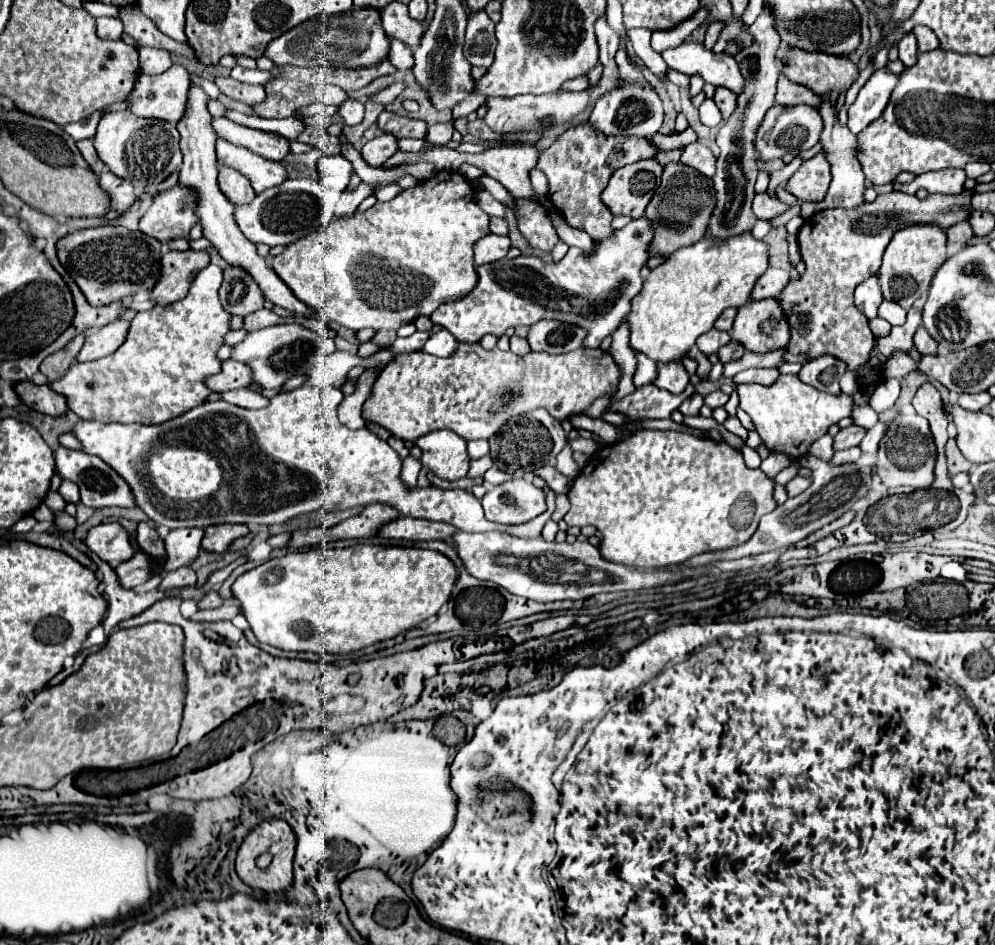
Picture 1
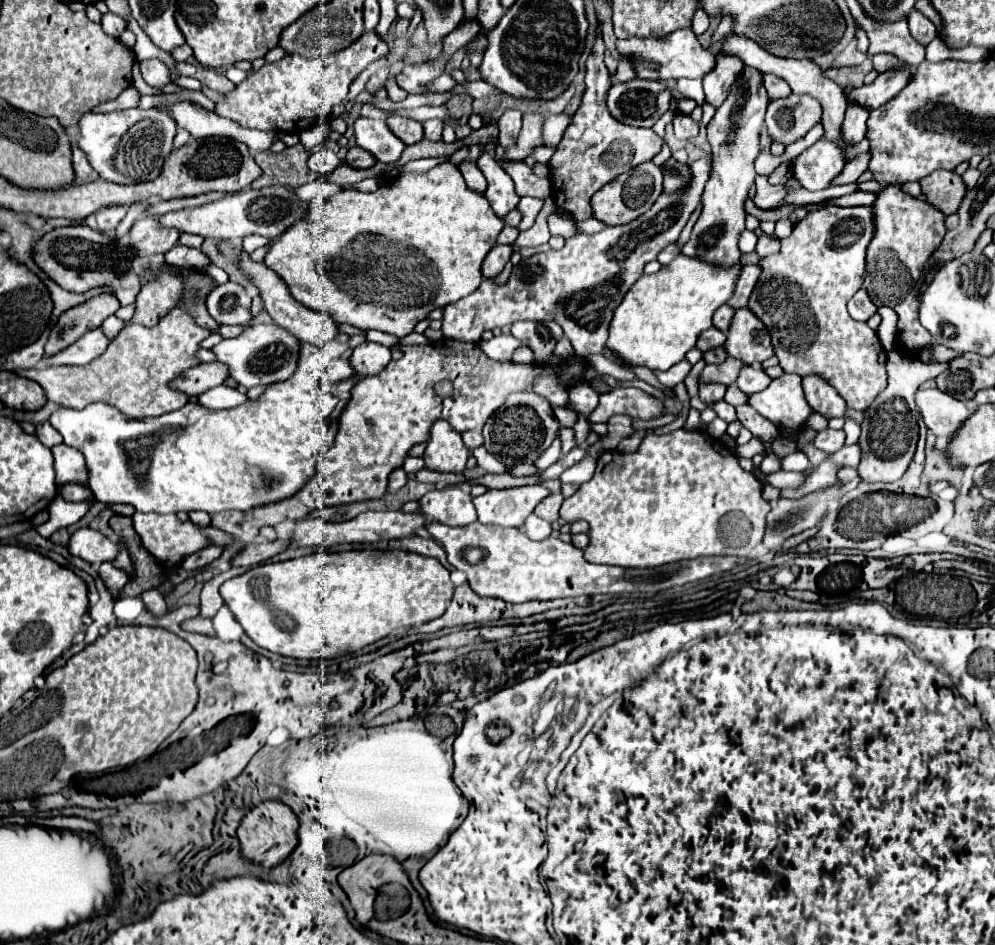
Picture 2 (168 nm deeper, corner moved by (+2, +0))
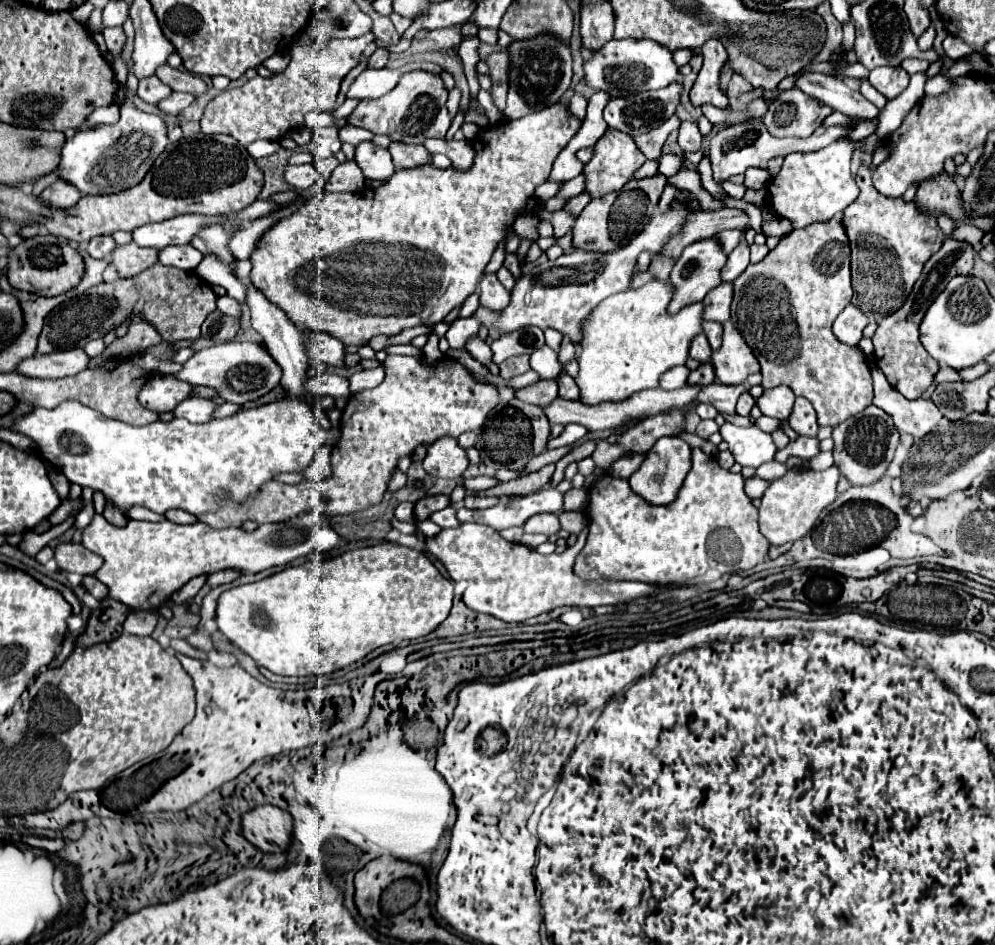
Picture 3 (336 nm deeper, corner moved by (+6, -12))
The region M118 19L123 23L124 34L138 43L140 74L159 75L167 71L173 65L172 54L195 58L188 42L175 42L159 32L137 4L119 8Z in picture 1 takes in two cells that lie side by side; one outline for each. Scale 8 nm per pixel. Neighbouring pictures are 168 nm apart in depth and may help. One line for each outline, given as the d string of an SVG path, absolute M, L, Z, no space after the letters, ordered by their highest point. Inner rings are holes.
M137 4L119 8L118 19L123 23L124 34L132 37L135 43L138 43L138 48L164 49L170 55L195 58L195 52L188 42L175 42L159 32L153 22L141 13Z
M142 47L138 51L140 74L159 75L173 65L172 56L164 49Z

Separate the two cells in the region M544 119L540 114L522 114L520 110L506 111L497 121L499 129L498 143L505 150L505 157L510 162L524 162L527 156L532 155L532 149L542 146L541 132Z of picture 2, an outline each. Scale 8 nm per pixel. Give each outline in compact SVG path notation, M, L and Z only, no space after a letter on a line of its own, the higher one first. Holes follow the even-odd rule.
M520 110L506 111L497 121L499 129L498 143L502 145L504 150L515 147L517 138L521 133L523 114Z
M523 114L521 133L517 138L515 147L505 150L505 157L510 162L524 162L527 156L532 155L532 149L536 146L542 146L541 132L544 119L540 114Z

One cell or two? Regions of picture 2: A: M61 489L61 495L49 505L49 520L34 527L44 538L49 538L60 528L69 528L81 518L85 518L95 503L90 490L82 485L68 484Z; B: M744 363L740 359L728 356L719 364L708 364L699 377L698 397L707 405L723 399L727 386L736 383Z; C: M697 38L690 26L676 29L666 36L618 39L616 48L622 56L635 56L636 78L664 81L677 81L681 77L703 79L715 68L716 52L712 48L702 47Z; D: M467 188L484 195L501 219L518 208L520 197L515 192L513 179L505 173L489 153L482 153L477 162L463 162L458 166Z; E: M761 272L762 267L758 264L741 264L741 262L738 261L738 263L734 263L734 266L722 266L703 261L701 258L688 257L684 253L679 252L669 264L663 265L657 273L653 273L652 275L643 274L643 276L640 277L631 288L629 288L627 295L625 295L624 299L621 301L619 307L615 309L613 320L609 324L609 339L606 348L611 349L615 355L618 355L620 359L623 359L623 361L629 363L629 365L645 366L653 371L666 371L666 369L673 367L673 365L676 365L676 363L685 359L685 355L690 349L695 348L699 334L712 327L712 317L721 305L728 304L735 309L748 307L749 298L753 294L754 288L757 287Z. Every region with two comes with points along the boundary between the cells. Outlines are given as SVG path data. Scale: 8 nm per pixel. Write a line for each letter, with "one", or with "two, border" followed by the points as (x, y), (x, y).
A: two, border (59, 497), (68, 501), (85, 500), (90, 497)
B: two, border (699, 384), (704, 381), (712, 381), (720, 382), (726, 386)
C: one
D: two, border (476, 162), (476, 166), (486, 180), (484, 193)
E: two, border (742, 264), (740, 275), (735, 283), (735, 289), (728, 303)

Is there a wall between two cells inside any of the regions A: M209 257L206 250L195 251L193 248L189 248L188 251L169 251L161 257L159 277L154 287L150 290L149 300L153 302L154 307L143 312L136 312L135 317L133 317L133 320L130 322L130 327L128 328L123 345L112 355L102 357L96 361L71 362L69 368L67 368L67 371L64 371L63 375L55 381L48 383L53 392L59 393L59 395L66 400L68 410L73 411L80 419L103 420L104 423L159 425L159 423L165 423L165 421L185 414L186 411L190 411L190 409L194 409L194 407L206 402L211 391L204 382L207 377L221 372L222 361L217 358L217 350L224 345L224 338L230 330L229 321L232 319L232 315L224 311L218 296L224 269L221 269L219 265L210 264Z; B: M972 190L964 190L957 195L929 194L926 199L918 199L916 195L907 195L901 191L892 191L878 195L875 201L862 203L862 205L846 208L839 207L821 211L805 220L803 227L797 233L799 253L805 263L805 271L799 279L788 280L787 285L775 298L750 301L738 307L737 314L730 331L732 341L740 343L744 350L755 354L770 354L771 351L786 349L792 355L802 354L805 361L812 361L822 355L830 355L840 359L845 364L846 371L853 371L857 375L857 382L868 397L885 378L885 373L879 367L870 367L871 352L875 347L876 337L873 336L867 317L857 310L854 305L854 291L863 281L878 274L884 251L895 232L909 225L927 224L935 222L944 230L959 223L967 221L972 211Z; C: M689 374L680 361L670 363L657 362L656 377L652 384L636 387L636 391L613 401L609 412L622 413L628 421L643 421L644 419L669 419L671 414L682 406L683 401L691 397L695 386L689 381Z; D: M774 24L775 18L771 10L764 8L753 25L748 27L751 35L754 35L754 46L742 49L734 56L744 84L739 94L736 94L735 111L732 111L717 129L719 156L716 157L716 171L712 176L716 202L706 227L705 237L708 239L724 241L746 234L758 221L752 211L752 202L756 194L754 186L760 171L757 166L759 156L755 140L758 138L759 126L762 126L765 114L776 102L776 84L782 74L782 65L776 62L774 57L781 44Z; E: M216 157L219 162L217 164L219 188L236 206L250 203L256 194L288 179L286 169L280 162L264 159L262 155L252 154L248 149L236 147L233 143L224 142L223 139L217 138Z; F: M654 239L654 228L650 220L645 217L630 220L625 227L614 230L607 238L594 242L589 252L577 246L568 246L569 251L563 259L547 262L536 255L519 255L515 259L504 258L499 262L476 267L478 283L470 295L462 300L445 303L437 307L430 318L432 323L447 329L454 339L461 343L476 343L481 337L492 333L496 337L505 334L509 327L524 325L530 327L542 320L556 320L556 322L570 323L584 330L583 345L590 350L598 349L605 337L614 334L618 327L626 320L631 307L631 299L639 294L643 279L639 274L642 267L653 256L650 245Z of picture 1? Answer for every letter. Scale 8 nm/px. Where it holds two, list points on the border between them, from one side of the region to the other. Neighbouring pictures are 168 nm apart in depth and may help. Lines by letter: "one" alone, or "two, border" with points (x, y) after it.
A: two, border (210, 264), (207, 264), (191, 280), (184, 297), (167, 306), (154, 306)
B: two, border (775, 298), (775, 301), (782, 310), (789, 331), (786, 348)
C: two, border (689, 382), (677, 394), (651, 384)
D: one
E: two, border (219, 163), (225, 163), (240, 170), (249, 179), (250, 187), (256, 193)
F: one

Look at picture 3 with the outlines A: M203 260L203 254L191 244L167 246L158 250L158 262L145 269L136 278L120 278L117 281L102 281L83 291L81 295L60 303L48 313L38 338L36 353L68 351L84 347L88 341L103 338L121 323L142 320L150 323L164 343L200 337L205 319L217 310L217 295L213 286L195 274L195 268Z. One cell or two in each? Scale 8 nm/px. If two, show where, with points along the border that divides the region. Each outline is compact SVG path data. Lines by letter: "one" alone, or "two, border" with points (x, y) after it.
A: two, border (158, 262), (176, 268), (194, 272)

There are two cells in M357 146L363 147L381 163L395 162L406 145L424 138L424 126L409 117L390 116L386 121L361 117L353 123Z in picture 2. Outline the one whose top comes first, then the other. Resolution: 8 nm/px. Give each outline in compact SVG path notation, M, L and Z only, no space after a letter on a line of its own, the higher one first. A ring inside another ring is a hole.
M390 116L386 119L386 124L405 145L414 145L424 138L424 126L415 119Z
M361 117L353 123L357 146L363 147L381 163L395 162L406 145L387 127L386 121Z

